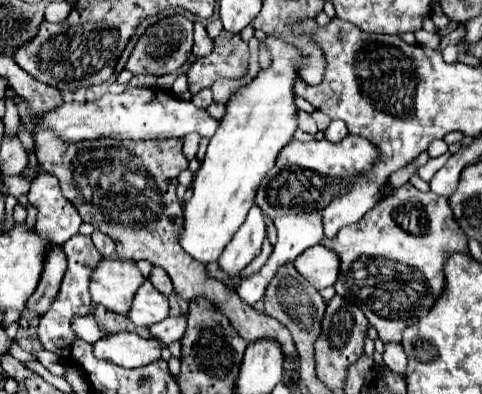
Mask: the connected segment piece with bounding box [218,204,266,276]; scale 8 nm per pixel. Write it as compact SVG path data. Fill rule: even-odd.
M254 204L246 216L246 222L240 226L238 234L234 234L234 238L224 248L218 260L222 264L222 270L226 270L226 274L230 276L236 276L238 272L242 272L252 262L252 258L260 254L264 236L266 236L264 214Z

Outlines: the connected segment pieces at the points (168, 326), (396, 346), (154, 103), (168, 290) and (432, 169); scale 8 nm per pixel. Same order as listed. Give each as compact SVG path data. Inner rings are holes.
M170 316L164 322L158 322L154 326L150 326L150 336L164 342L164 344L172 344L176 340L180 340L186 332L186 318L184 316Z
M386 342L384 344L384 364L392 370L398 370L404 376L406 370L406 354L400 342Z
M130 88L124 94L108 92L96 102L66 102L54 114L42 118L42 126L54 130L66 142L114 138L114 140L152 140L152 138L184 138L190 132L198 132L202 138L212 138L218 120L204 108L176 98L162 88Z
M154 266L154 268L152 268L148 280L152 282L152 286L154 286L158 292L162 292L162 294L166 294L166 296L172 294L172 282L170 282L170 276L168 276L166 270L162 270L160 266Z
M447 151L438 158L430 158L429 161L417 170L417 174L426 182L430 182L434 174L442 168L452 154Z

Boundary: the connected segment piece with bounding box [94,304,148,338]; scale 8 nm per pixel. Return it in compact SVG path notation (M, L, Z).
M102 304L96 308L96 320L98 324L108 332L108 334L116 334L116 332L136 332L138 336L148 336L148 328L142 328L142 326L136 326L132 324L132 320L128 316L122 316L122 314L116 314L116 312L110 312L108 308L104 308Z

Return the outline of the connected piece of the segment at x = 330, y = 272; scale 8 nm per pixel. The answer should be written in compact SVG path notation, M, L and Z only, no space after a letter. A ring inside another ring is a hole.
M312 246L310 250L304 250L296 258L294 266L316 290L334 286L338 278L338 254L326 250L324 246Z

